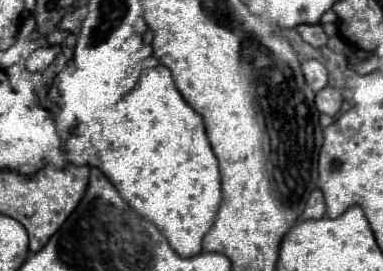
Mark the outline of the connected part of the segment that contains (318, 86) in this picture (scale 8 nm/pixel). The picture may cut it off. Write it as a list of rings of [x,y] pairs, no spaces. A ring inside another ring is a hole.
[[[305,61],[303,63],[303,73],[305,73],[305,79],[307,79],[307,85],[313,89],[313,91],[321,91],[323,87],[327,87],[327,79],[329,79],[329,73],[325,69],[325,65],[321,61]]]

